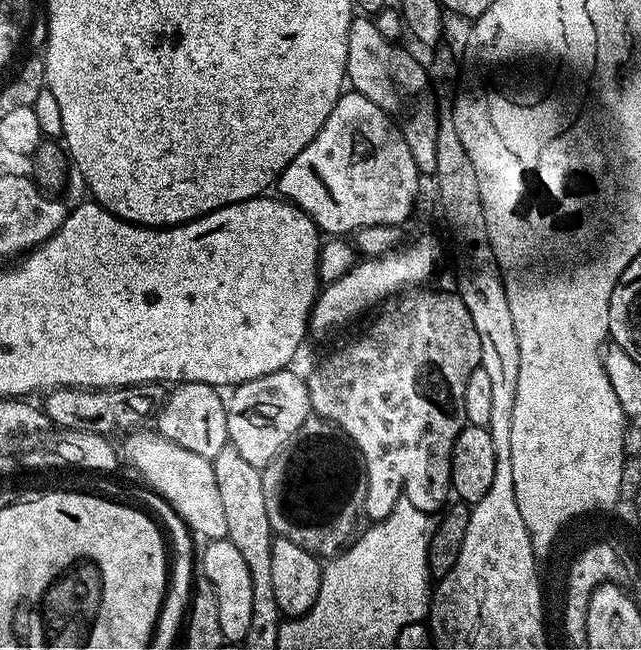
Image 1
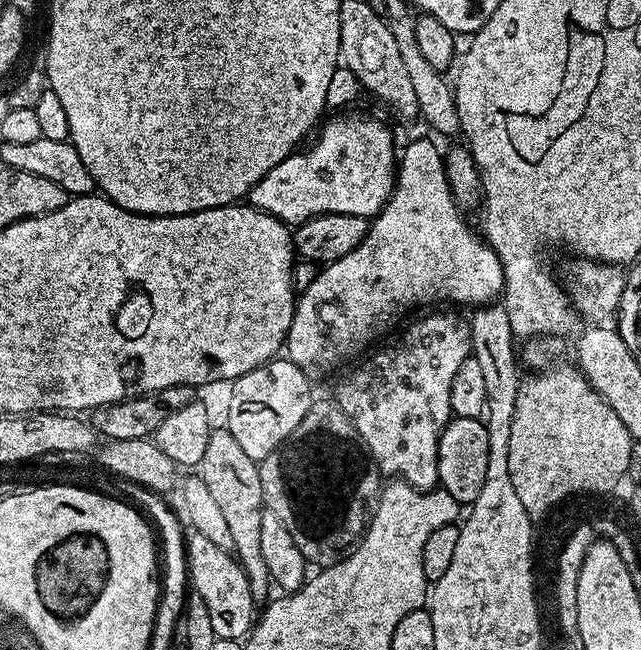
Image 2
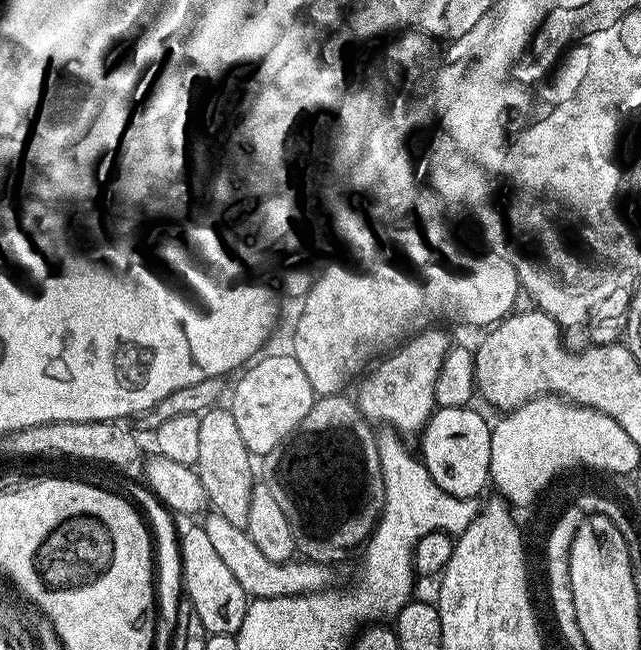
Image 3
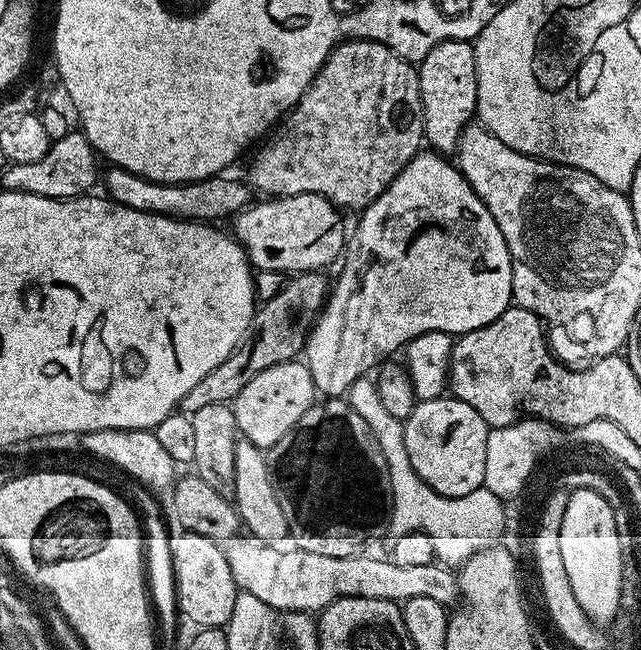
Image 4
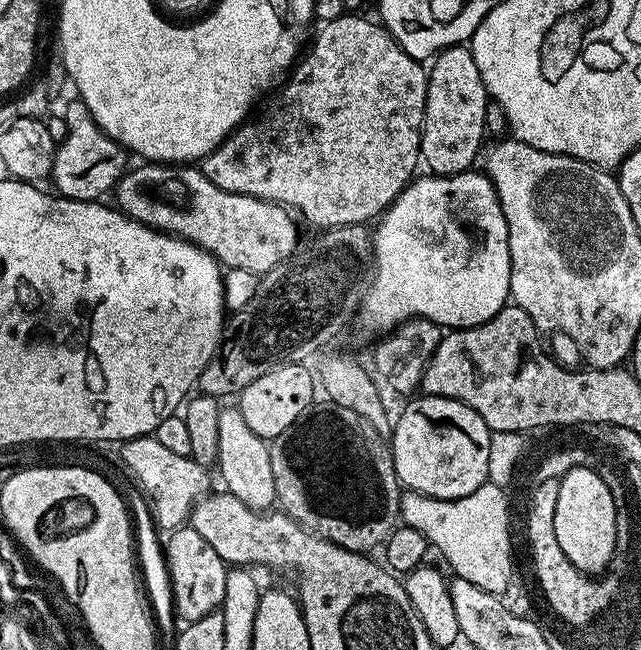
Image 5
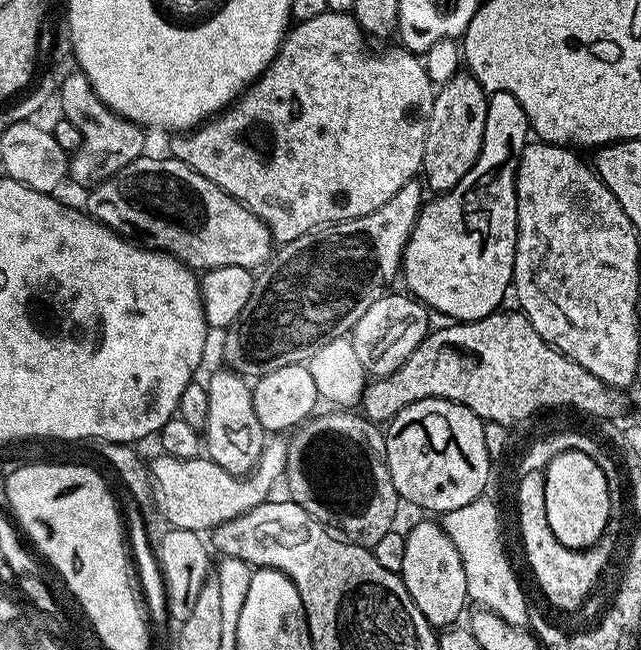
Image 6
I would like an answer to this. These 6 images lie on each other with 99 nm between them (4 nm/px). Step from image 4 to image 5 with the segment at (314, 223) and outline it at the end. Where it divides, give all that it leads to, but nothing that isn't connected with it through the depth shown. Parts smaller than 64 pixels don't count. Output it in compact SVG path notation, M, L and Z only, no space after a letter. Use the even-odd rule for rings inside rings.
M144 162L139 166L141 168L136 168L133 172L132 169L125 171L114 189L115 207L132 220L157 228L158 231L166 232L170 236L177 236L180 240L189 240L190 243L197 244L199 248L206 250L220 261L225 269L237 268L263 274L274 270L278 262L282 262L297 251L296 224L292 221L294 216L284 205L222 190L214 186L214 182L210 182L210 178L206 178L196 166L151 162Z

